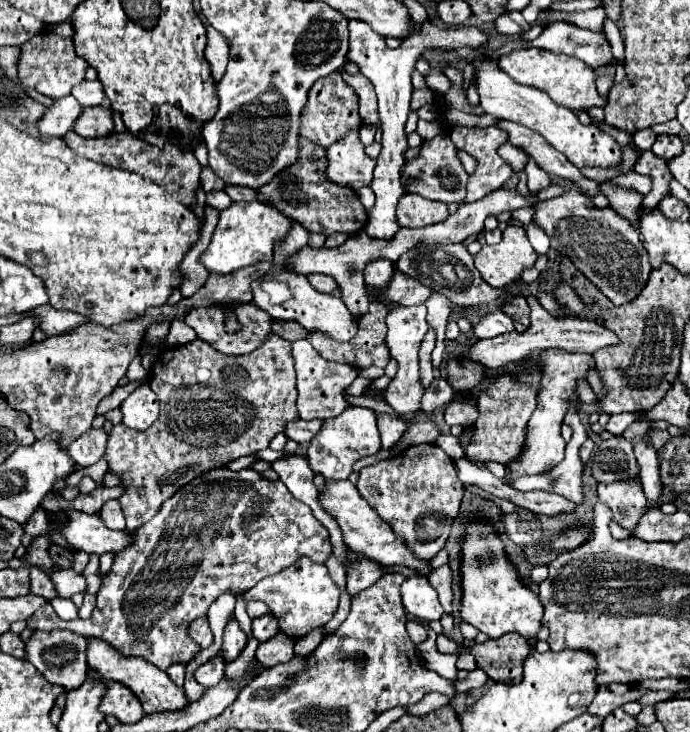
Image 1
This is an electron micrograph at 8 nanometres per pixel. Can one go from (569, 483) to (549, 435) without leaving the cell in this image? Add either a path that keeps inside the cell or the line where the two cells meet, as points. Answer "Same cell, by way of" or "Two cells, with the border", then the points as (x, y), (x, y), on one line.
Two cells, with the border (508, 477), (521, 478), (543, 474), (548, 472), (548, 470), (552, 470), (556, 464), (564, 460), (566, 443)

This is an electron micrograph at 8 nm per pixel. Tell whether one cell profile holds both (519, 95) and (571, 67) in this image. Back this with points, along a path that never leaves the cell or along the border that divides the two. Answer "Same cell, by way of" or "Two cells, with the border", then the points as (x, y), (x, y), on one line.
Two cells, with the border (497, 61), (498, 66), (504, 72), (507, 72), (512, 80), (524, 86), (533, 86), (538, 90), (543, 90), (556, 104), (576, 112)

